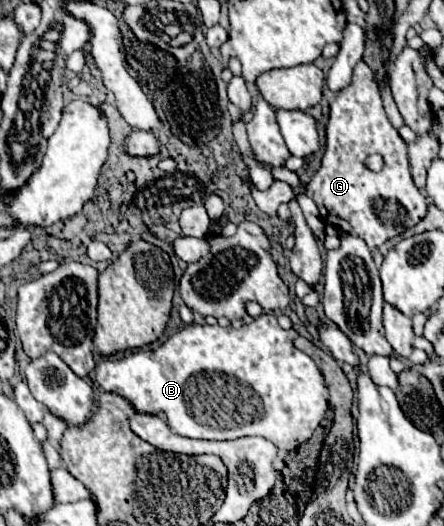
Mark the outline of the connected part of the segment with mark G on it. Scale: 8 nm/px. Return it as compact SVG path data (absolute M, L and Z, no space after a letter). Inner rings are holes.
M358 61L352 83L330 103L326 153L318 173L306 185L306 195L316 201L322 219L350 235L362 237L370 249L420 223L428 209L428 199L410 181L406 143L398 137L398 131L384 113L374 77L376 73L370 65ZM372 153L384 157L384 169L380 173L366 169L362 163Z

